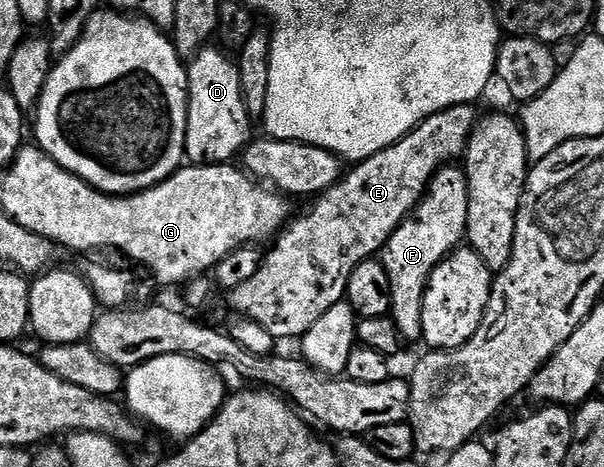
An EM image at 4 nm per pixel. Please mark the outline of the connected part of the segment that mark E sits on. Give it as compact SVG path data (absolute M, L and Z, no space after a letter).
M457 105L425 117L404 139L357 162L351 173L349 170L331 189L317 194L314 206L279 232L274 250L263 256L256 275L229 294L237 316L260 323L276 339L301 339L328 307L343 301L352 271L362 261L381 254L396 227L422 202L430 180L465 154L480 117L476 110L474 105Z

